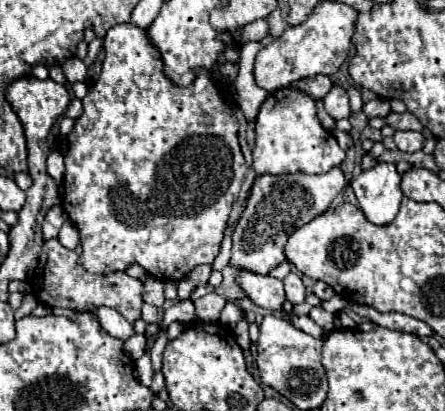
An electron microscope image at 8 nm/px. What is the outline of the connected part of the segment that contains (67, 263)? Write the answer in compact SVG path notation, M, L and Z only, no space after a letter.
M57 238L47 240L43 244L39 266L35 270L35 294L37 298L47 304L49 308L69 308L69 310L95 310L99 306L109 306L117 310L127 322L135 322L141 318L141 306L143 306L143 282L127 276L125 272L115 272L107 276L89 274L79 256L65 248Z

